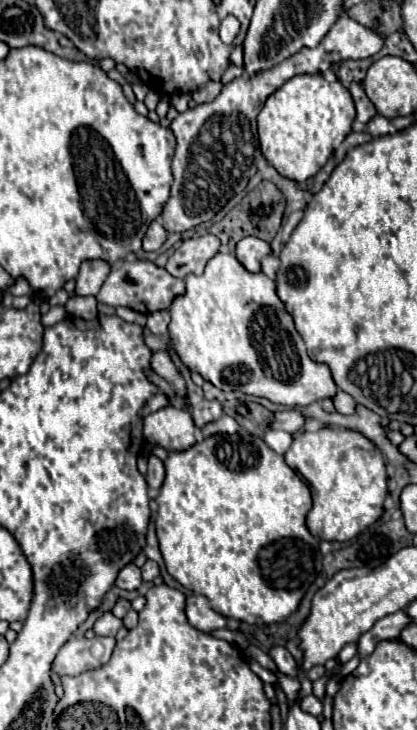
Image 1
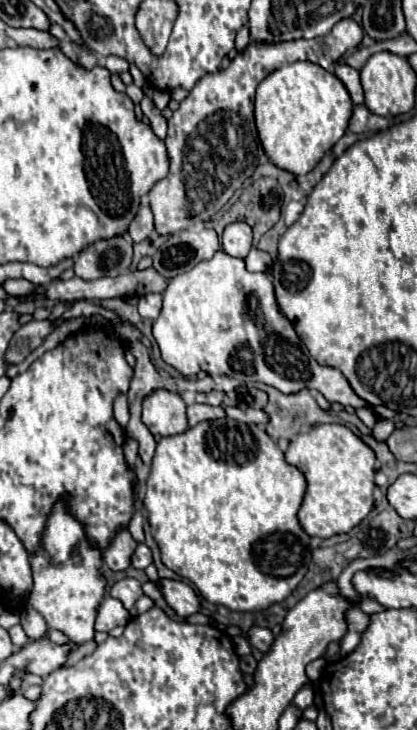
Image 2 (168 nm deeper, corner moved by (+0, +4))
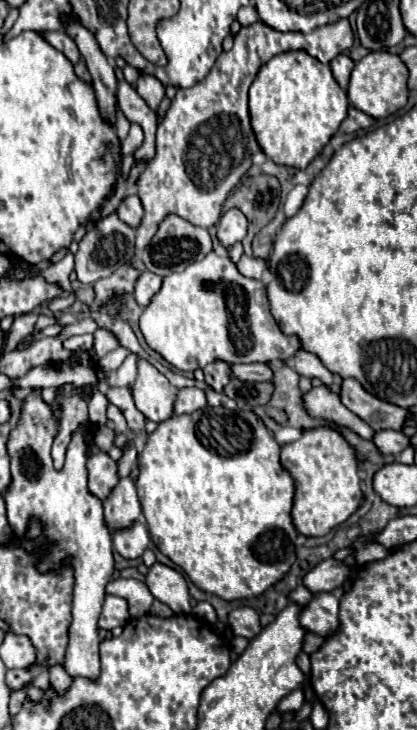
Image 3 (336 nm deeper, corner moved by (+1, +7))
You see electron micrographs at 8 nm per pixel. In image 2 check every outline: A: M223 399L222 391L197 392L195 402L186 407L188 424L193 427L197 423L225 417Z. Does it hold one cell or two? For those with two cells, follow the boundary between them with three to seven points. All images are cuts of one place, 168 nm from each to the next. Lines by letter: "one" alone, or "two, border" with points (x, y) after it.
A: two, border (195, 402), (209, 404), (222, 405)

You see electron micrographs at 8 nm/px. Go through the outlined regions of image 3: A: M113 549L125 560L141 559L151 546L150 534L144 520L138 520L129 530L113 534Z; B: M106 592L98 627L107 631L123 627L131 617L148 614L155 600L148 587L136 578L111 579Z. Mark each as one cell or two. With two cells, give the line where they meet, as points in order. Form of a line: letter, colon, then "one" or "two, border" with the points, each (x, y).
A: one
B: two, border (107, 595), (120, 595), (127, 603), (130, 617)

